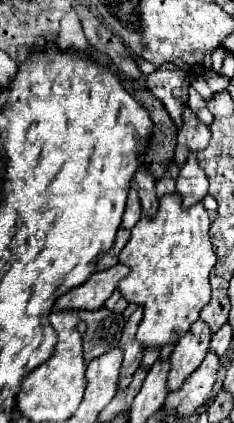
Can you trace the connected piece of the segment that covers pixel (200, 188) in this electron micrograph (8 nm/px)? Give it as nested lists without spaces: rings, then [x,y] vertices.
[[[188,156],[186,164],[180,170],[180,176],[176,180],[176,190],[182,196],[184,208],[190,208],[198,204],[208,194],[208,180],[204,170],[198,166],[196,156]]]

